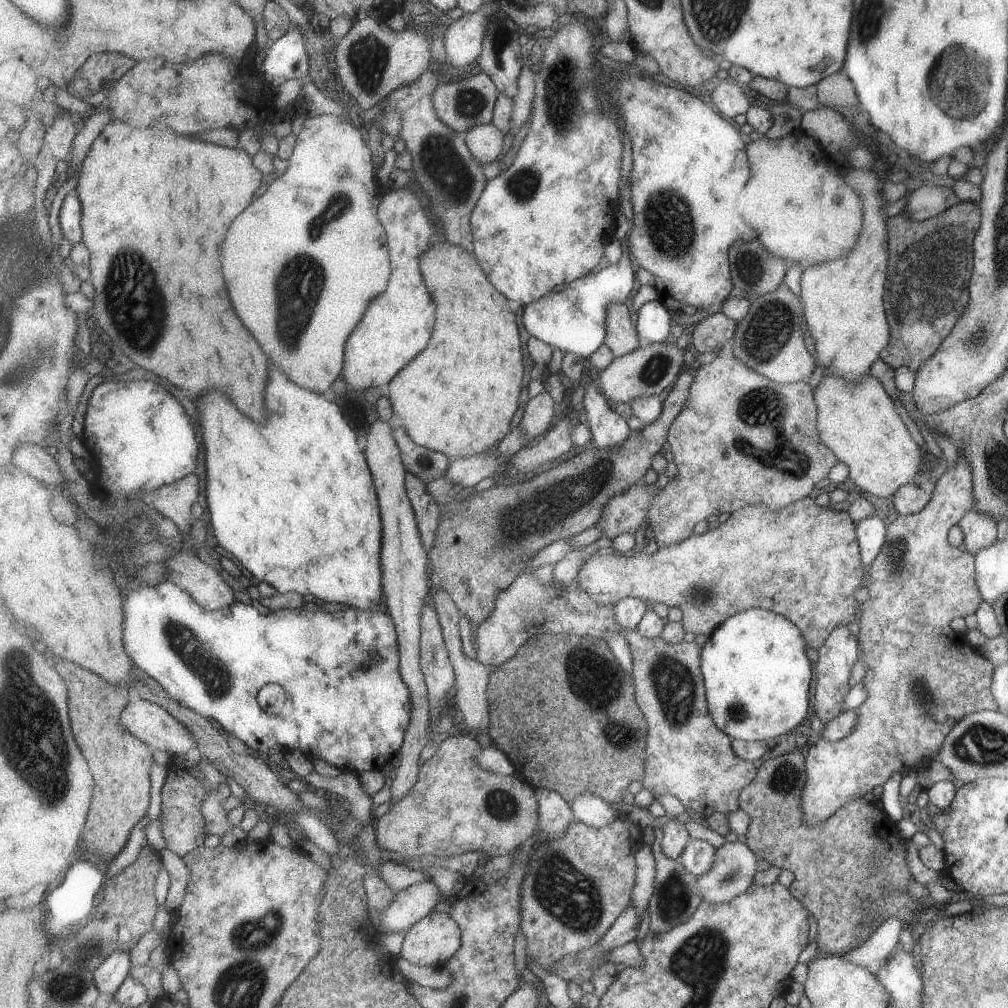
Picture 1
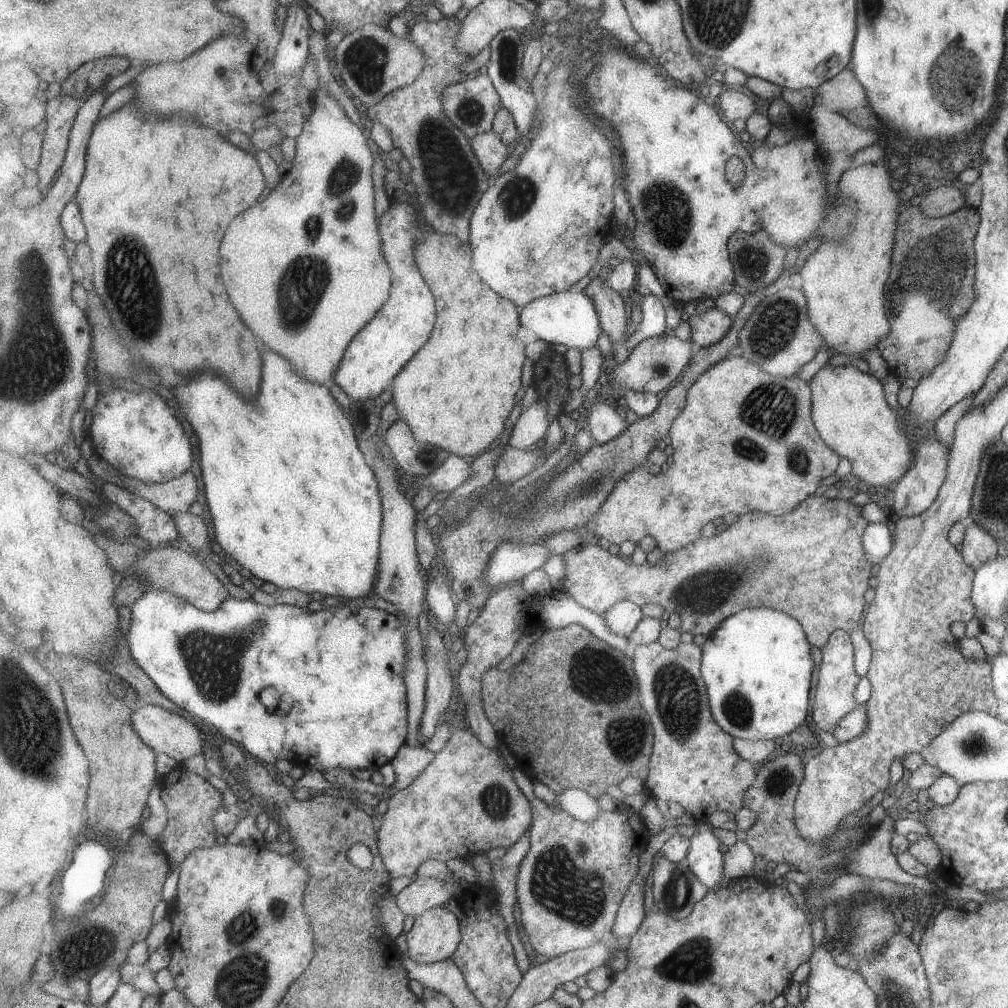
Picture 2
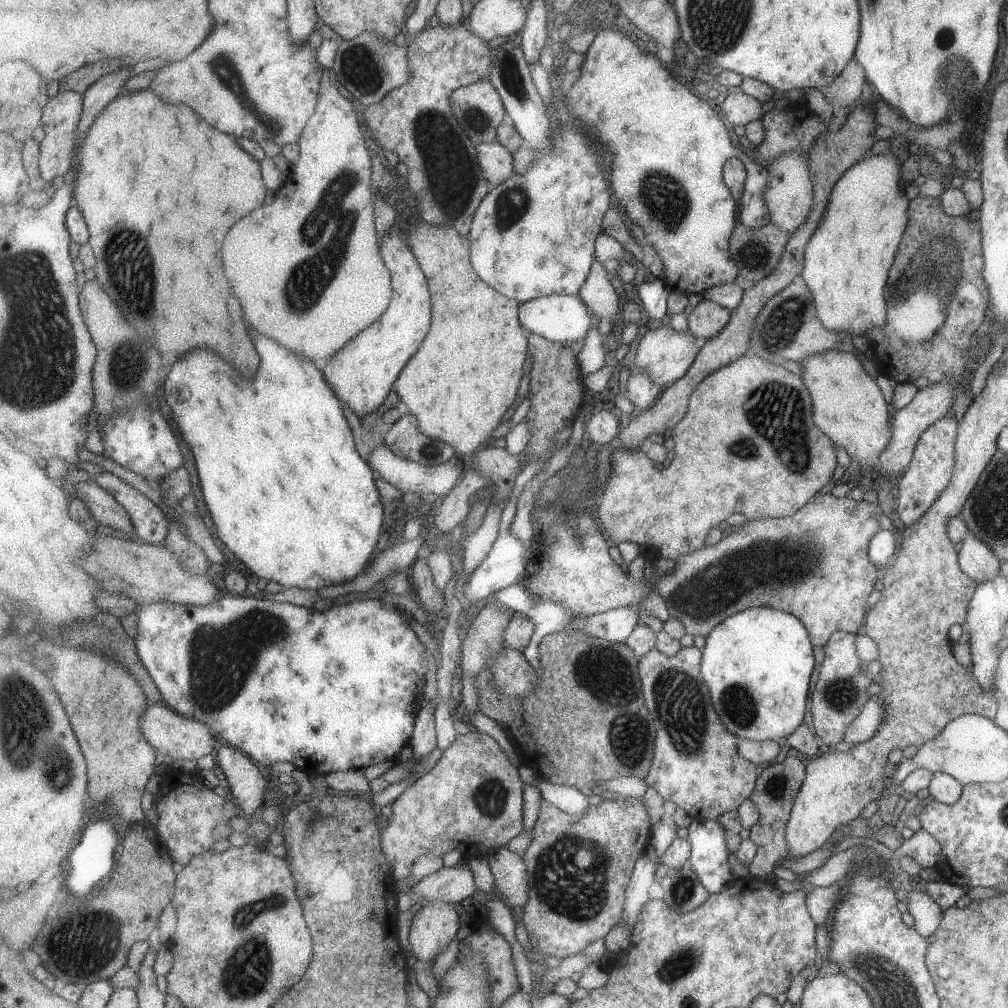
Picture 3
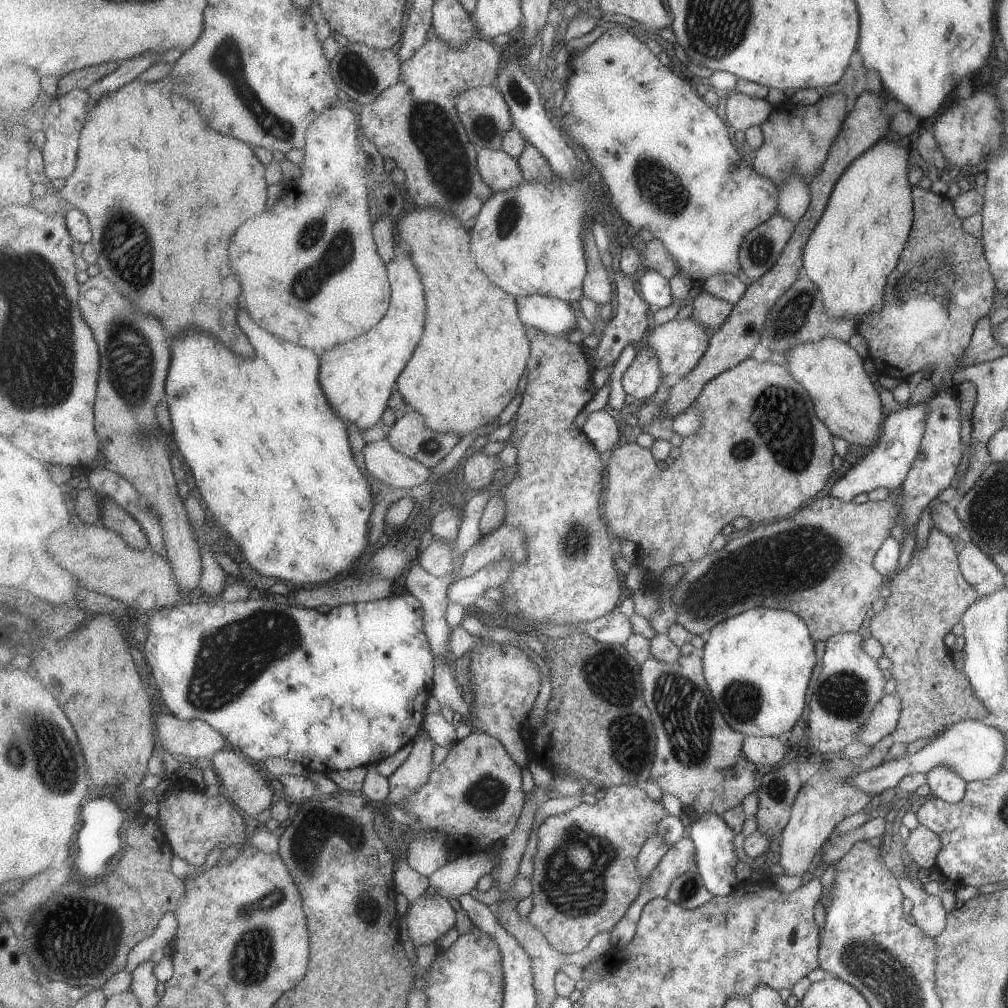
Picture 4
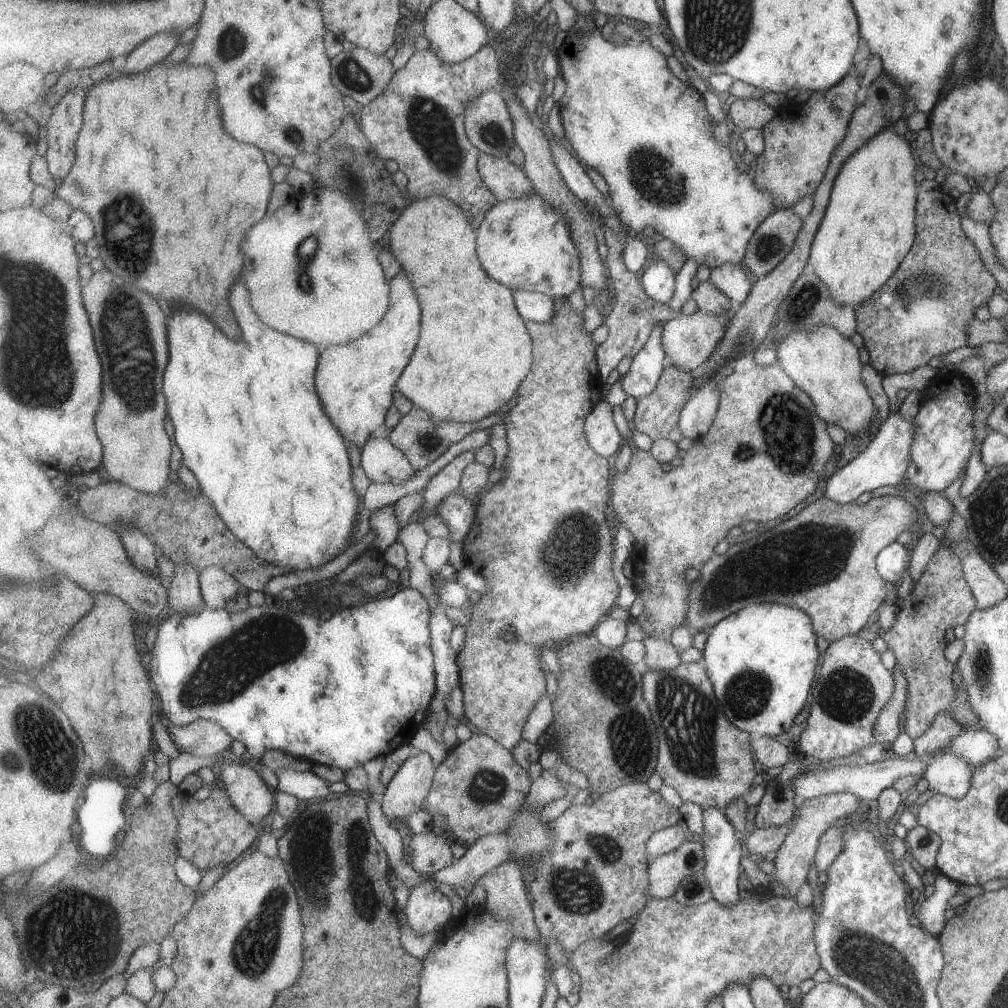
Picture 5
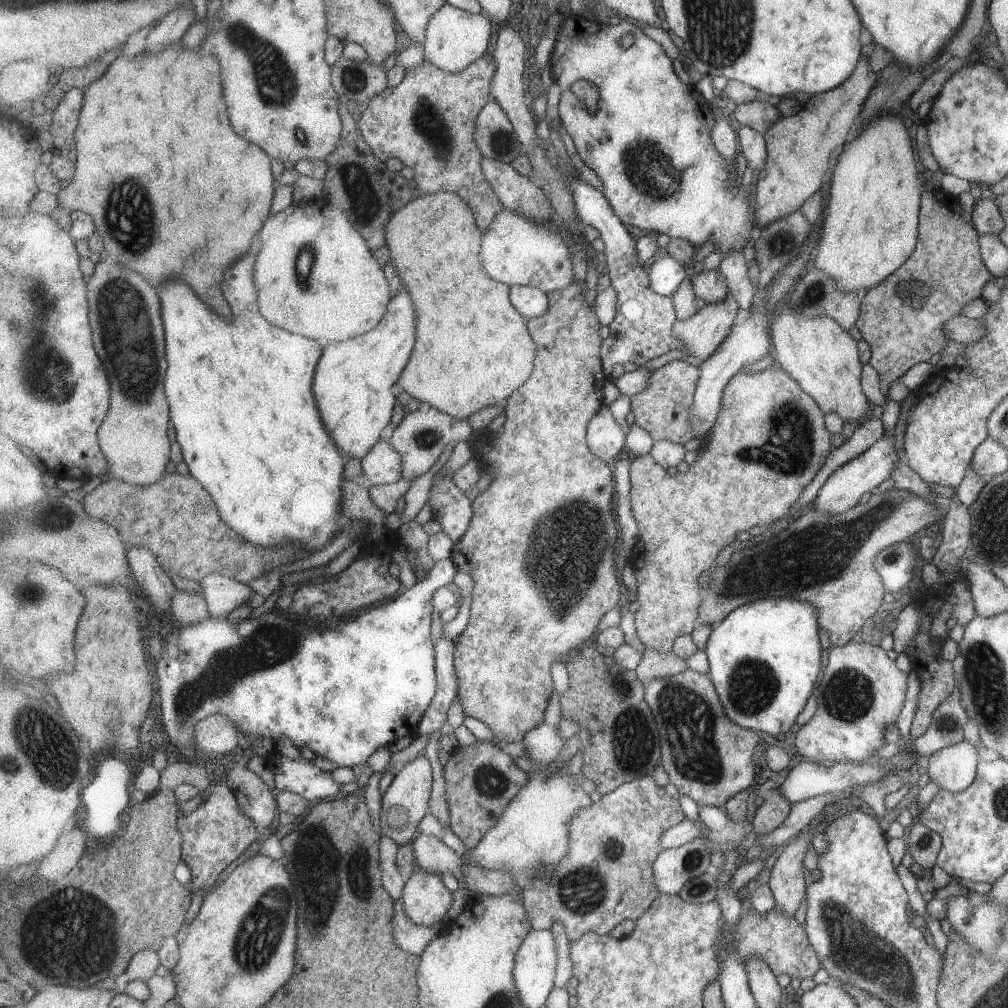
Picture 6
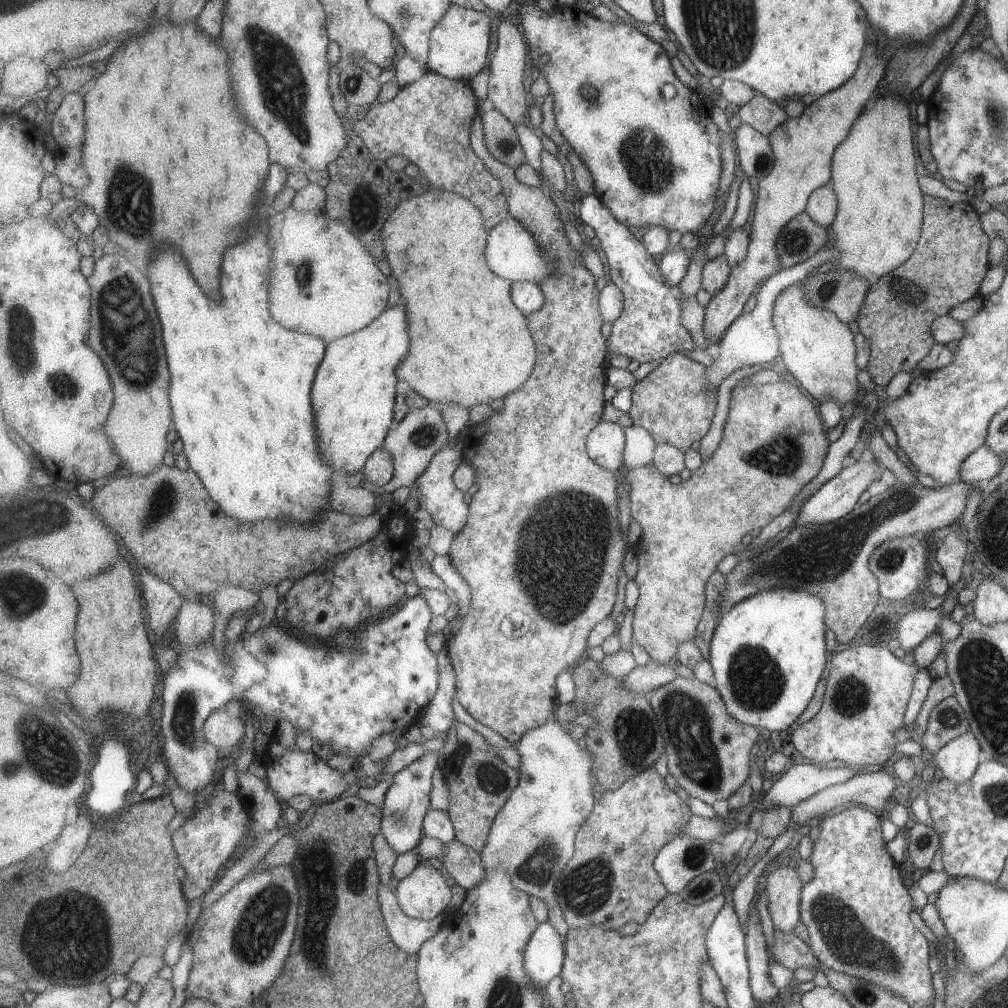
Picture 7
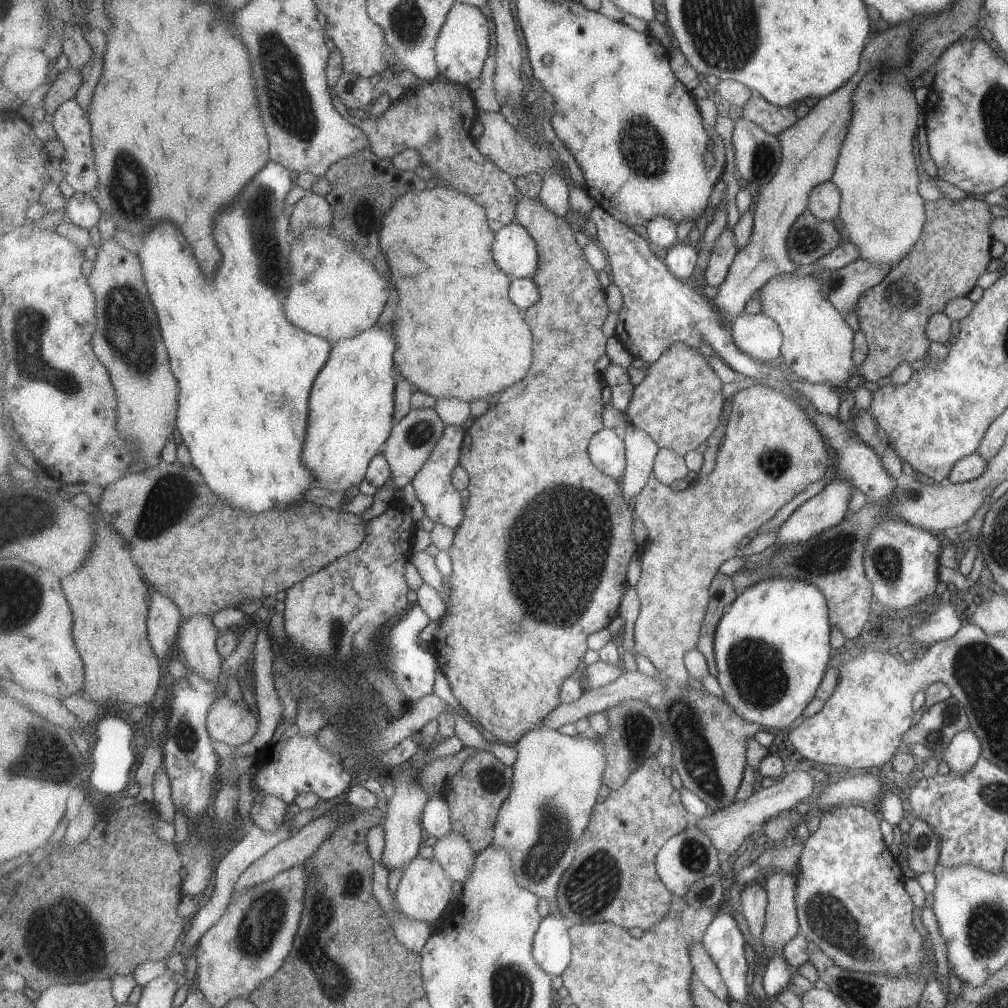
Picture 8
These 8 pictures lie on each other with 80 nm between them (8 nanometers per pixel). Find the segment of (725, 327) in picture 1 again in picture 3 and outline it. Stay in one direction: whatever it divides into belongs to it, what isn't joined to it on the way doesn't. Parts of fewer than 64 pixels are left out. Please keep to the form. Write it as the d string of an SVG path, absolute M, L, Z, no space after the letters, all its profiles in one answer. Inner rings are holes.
M704 298L687 317L691 334L697 339L708 341L721 334L721 330L730 324L732 312L725 306Z

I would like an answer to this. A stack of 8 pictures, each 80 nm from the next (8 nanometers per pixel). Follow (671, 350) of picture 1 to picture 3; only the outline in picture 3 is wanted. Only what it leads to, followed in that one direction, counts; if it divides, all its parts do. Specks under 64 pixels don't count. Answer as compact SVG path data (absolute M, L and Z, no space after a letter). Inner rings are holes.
M670 325L650 327L635 351L632 372L645 370L657 386L661 387L666 384L669 387L689 372L689 368L692 368L693 362L701 350L697 338L691 334L689 328L687 331L679 332L675 328L671 328Z

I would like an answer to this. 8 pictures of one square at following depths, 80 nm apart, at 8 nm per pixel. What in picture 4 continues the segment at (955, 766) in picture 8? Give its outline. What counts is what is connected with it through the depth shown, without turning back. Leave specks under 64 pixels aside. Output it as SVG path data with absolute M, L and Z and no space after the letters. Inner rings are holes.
M937 765L924 775L931 796L954 803L964 795L966 782L951 767Z

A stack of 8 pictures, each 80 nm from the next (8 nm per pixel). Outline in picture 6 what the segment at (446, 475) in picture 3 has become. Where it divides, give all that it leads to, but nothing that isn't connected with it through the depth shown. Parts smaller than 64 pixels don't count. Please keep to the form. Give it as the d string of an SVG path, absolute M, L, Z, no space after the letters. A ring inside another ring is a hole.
M387 437L382 438L362 460L364 474L374 485L388 485L402 480L404 462Z

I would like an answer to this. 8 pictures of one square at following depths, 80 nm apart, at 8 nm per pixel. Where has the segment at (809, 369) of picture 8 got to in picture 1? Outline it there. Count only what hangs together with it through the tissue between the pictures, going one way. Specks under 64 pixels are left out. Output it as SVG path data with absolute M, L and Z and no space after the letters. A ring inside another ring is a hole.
M823 375L821 381L813 388L813 401L816 402L816 428L823 444L837 456L838 463L845 464L848 478L861 489L862 495L891 498L897 488L909 483L916 477L921 465L919 446L911 440L907 428L899 420L887 390L879 380L864 375L856 381L847 381L841 376Z

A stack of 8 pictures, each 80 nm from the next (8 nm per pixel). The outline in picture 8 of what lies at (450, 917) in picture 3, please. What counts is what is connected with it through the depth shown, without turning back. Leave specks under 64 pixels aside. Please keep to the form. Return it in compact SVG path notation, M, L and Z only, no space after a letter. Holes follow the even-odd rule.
M418 855L406 866L396 892L396 904L407 917L416 921L435 922L452 902L453 880L443 865L434 857L427 859Z

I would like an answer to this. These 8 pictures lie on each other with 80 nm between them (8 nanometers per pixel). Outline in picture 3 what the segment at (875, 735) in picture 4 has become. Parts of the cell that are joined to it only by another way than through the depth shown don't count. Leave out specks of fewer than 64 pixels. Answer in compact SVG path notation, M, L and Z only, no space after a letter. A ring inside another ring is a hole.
M877 696L868 697L861 712L847 724L841 740L852 745L869 740L877 732L883 716L885 712L881 708L881 700Z

